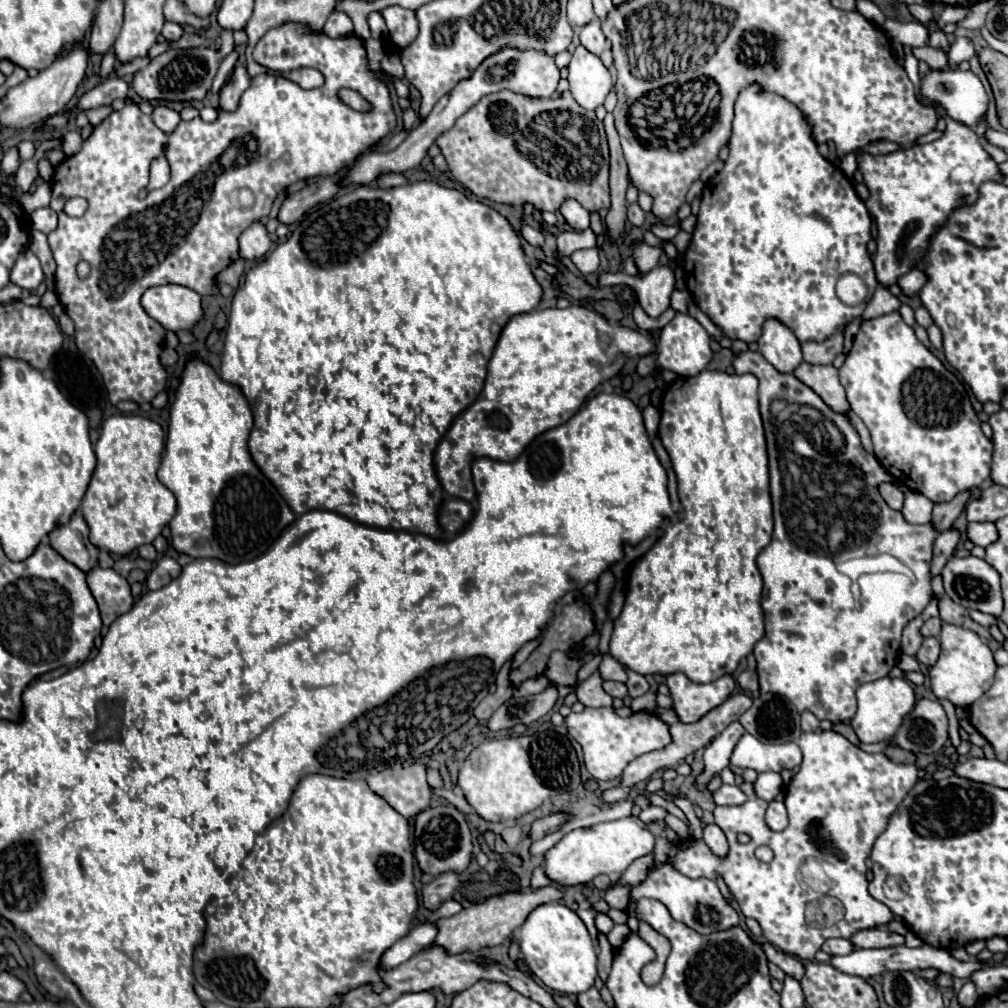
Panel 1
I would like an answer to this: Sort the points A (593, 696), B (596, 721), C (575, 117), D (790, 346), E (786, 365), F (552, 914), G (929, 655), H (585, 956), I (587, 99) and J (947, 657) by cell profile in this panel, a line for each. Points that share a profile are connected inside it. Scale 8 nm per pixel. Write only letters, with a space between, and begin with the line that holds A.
A
B
C
D E
F H
G
I
J

